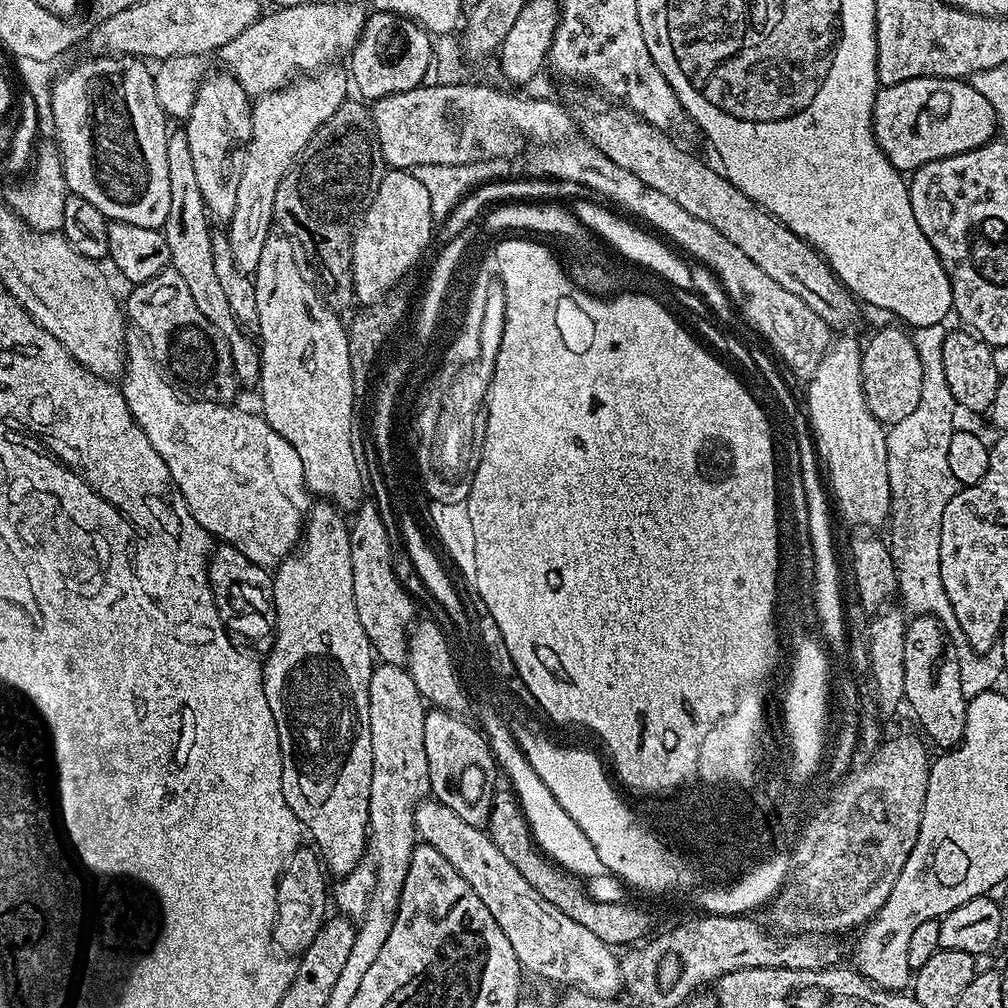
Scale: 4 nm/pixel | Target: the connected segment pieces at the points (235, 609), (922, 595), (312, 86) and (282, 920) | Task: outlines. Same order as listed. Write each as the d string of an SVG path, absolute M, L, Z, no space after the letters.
M220 542L211 549L208 558L208 585L212 588L216 609L229 633L236 638L245 636L246 639L253 640L257 653L267 653L276 626L270 595L272 578L269 569L250 562L250 558L246 558L246 554L242 554L234 546Z
M935 324L934 326L922 326L921 328L915 329L911 333L912 341L914 342L914 346L918 350L918 358L922 362L922 396L918 398L918 406L914 406L914 410L910 414L906 414L906 418L902 418L902 422L898 422L897 424L891 425L887 429L886 435L888 437L888 481L890 482L890 494L892 495L892 510L890 513L890 525L892 524L892 545L890 545L890 551L892 553L892 561L896 563L896 583L898 585L898 596L899 599L904 599L902 602L903 607L905 609L911 610L913 608L914 611L920 612L916 614L927 614L929 617L935 618L937 621L946 622L952 620L952 607L950 606L950 598L946 598L946 590L942 586L942 578L940 577L940 559L938 558L938 542L940 541L940 523L942 522L942 510L946 508L946 502L950 502L950 498L954 498L954 494L958 491L958 485L956 483L956 479L954 478L954 474L950 474L950 462L948 461L948 447L950 446L950 438L952 437L952 433L954 431L954 425L952 425L952 415L955 412L958 412L958 405L956 403L956 399L954 398L954 394L950 394L950 385L946 382L946 370L942 367L942 342L947 338L949 333L949 329L945 327L944 324Z
M328 66L315 73L311 78L297 78L284 88L273 92L267 92L259 97L252 106L252 137L248 143L246 154L246 166L242 166L242 178L238 182L238 199L234 201L234 214L226 222L226 235L230 242L230 254L234 254L234 266L245 274L255 273L258 266L258 258L262 255L262 249L266 246L268 237L273 235L274 221L274 194L278 194L278 186L282 178L292 169L292 164L307 147L310 138L314 138L316 132L342 106L342 102L350 96L350 76L337 66Z
M297 847L296 852L290 854L276 881L276 925L272 927L272 943L284 954L303 954L307 950L326 919L324 907L330 904L329 889L328 892L324 889L326 872L322 861L311 847L304 847Z

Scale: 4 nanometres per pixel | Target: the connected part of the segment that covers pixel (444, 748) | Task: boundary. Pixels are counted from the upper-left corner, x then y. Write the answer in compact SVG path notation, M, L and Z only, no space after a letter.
M433 708L425 713L423 730L431 795L440 804L450 807L464 822L484 828L492 813L500 772L483 733L459 715Z

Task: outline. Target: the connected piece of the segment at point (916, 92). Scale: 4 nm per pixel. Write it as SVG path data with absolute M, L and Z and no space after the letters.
M910 78L889 88L881 87L876 94L872 111L872 129L882 154L902 174L911 174L931 160L941 160L954 154L983 148L997 135L996 111L982 94L967 79L947 80L946 78Z

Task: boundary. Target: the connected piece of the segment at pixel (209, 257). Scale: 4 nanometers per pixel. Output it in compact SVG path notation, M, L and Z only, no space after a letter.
M176 130L166 142L166 167L170 170L170 214L166 214L163 226L166 246L170 250L170 267L178 270L194 297L194 303L202 314L228 338L230 358L234 360L234 374L241 385L260 383L260 349L257 341L236 332L238 325L230 306L226 303L226 293L218 283L218 273L214 270L214 248L212 246L213 225L210 223L208 207L204 204L202 190L198 190L198 177L194 174L194 161L190 154L190 142L183 131Z

